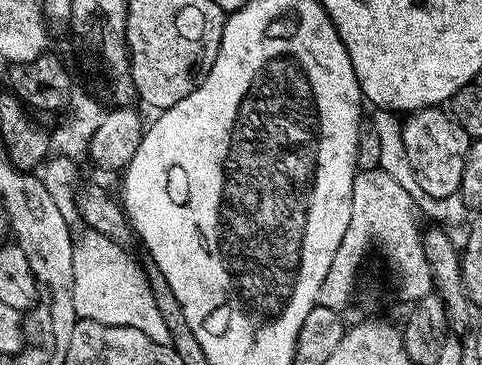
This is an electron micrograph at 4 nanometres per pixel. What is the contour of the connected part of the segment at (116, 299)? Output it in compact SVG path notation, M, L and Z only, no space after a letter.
M89 228L73 239L72 276L74 277L74 312L79 319L87 318L109 326L127 326L143 330L148 340L156 340L156 344L170 345L168 327L160 317L156 308L156 300L152 300L152 292L146 283L146 275L125 254L123 247L117 242L108 240L100 232Z

